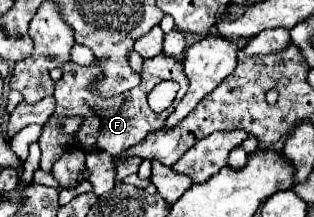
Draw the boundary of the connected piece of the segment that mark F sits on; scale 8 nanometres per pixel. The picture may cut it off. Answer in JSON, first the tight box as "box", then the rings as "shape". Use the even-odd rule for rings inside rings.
{"box":[39,54,187,172],"shape":[[[159,54],[151,60],[143,60],[143,70],[141,70],[141,84],[125,94],[113,96],[113,98],[101,98],[97,96],[91,85],[102,79],[101,63],[99,60],[93,60],[89,67],[77,66],[75,62],[67,62],[63,68],[63,78],[55,82],[55,100],[57,108],[53,116],[45,122],[41,136],[39,136],[39,146],[41,146],[41,170],[51,172],[51,166],[67,152],[73,148],[93,152],[93,150],[105,150],[107,154],[119,156],[125,148],[141,142],[149,132],[157,130],[157,116],[169,116],[173,110],[165,110],[161,114],[155,114],[149,104],[147,104],[147,94],[155,88],[155,84],[171,78],[181,84],[181,90],[177,94],[177,102],[185,96],[187,92],[187,78],[183,74],[183,64],[177,58],[169,58],[165,54]],[[69,116],[79,116],[83,122],[77,132],[65,134],[63,132],[63,120]]]}

